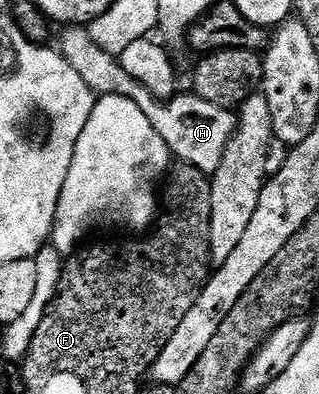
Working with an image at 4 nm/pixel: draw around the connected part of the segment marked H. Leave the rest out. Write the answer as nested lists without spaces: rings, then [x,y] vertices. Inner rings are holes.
[[[67,27],[62,33],[63,38],[60,39],[59,45],[57,44],[58,52],[63,54],[69,67],[73,67],[73,71],[77,71],[81,79],[85,79],[92,93],[99,97],[117,95],[137,103],[145,119],[153,123],[153,131],[157,131],[157,135],[161,135],[161,139],[165,139],[165,143],[171,148],[172,158],[178,159],[182,164],[197,167],[197,171],[202,173],[215,174],[217,167],[221,167],[227,142],[235,133],[237,117],[232,110],[213,107],[213,103],[205,103],[205,99],[194,95],[176,95],[162,101],[154,97],[148,89],[141,87],[141,83],[137,83],[137,79],[133,79],[129,71],[125,71],[116,54],[107,53],[97,43],[93,43],[86,28]]]

